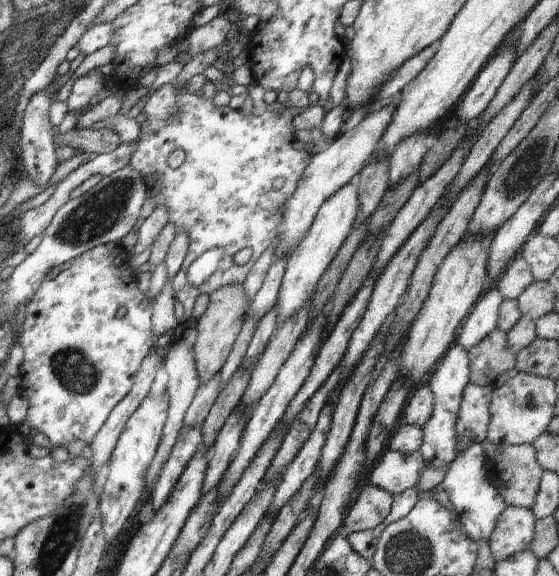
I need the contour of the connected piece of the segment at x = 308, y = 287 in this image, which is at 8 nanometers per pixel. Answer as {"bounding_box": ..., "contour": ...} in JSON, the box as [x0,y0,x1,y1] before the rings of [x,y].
{"bounding_box":[275,183,358,322],"contour":[[[350,183],[332,194],[322,204],[312,225],[288,257],[275,304],[279,322],[288,320],[296,310],[302,310],[306,300],[311,300],[318,280],[322,278],[327,266],[330,266],[330,261],[338,254],[338,250],[353,229],[354,220],[358,216],[358,205],[357,190]]]}

